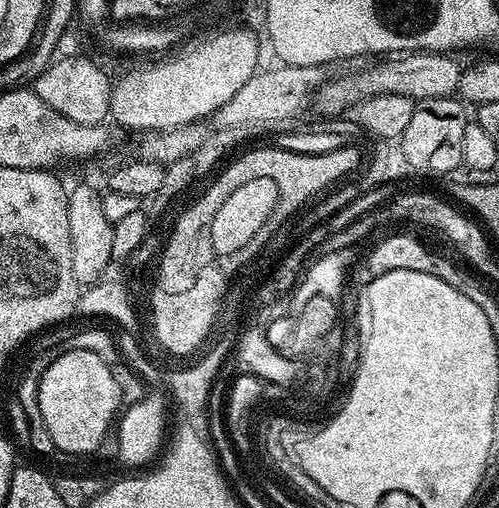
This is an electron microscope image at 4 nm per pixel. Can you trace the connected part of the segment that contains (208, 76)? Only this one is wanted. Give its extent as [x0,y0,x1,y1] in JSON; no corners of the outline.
[110,27,260,134]

